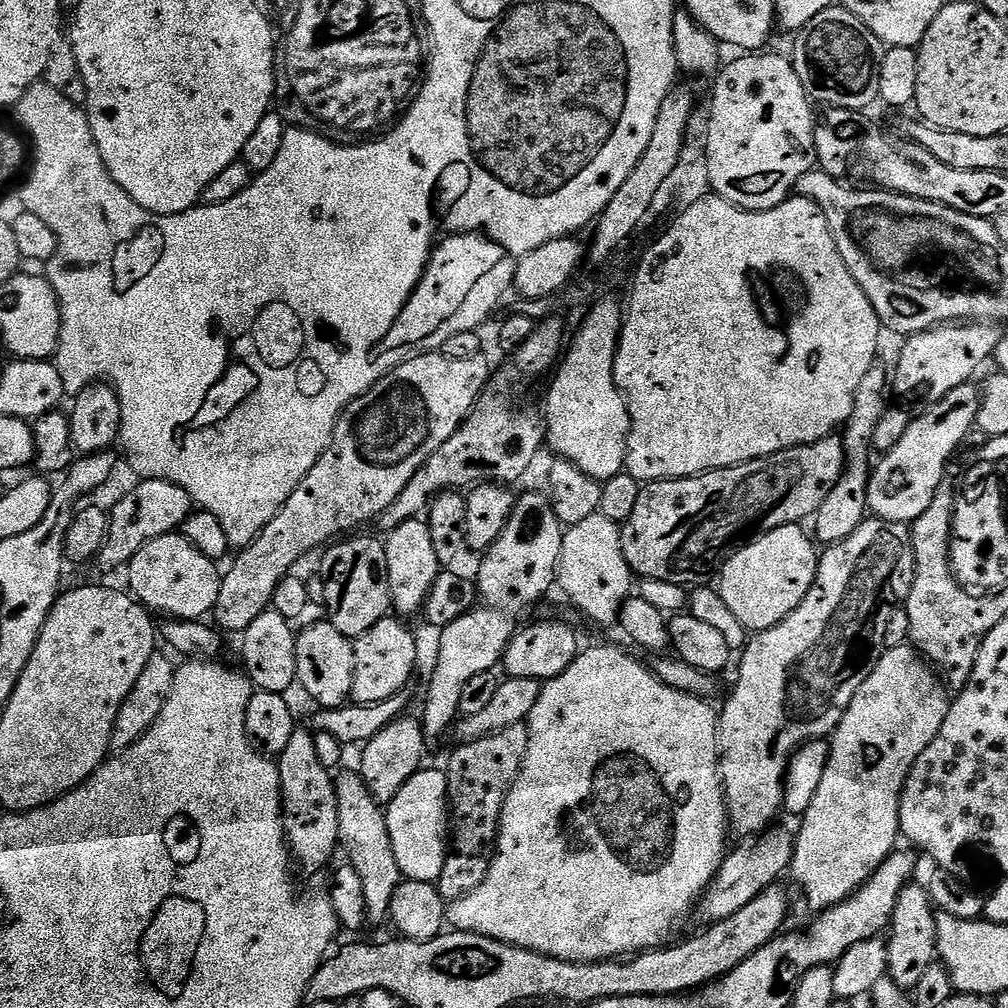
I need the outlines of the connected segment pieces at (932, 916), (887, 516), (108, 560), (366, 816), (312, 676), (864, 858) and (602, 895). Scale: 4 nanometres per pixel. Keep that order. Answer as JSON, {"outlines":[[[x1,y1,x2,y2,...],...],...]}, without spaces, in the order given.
{"outlines":[[[909,882,904,889,898,894,898,906,894,906,894,914,892,915,892,923,890,925,890,933,892,937,887,937,888,946,888,971,887,979,890,979,905,990,910,990,914,986,918,986,918,978,922,978,922,974,926,974,926,970,930,970,932,964,937,963,936,954,936,912,932,906,932,900,928,896,928,889,923,883]],[[969,382,950,390,946,398,935,401,931,405,929,412,924,412,920,417,913,419,908,425,906,434,893,448,887,449,884,456,872,469,872,477,868,483,868,511,877,520,889,520,899,524,911,525,912,521,922,518,922,514,934,502,934,494,940,489,940,483,946,479,944,472,948,468,948,463,952,460,952,455,960,448,960,443,967,438,976,428,976,419,980,409,982,392,979,387,975,388,975,383]],[[141,479,113,508,108,518,108,533,98,557,98,564,104,568,120,568,132,561,134,554,146,542,162,538,181,529,184,520,194,511,190,494,182,486,165,480]],[[341,771,335,777,338,798,339,847,348,855,347,863,358,872,365,894,367,923,380,924,389,919,392,899,397,886,402,883,398,870,398,858,394,858,394,846,390,846,390,830,385,809,370,794,359,771]],[[320,618,317,624,308,624,299,629,296,637,296,657,298,674,296,684,304,687,304,692,321,709,342,708,352,700,354,686,353,637,342,634,327,619]],[[911,646,889,648,870,670,870,678,858,686,858,694,844,712,840,725,830,737,829,758,825,774,810,808,799,821,800,833,795,833,796,849,792,855,790,877,800,887,812,914,841,904,860,885,866,883,878,866,897,847,900,836,900,796,904,783,922,750,934,742,946,722,950,692,943,679,926,663,923,656]],[[608,644,602,645,601,648,587,648,585,647,577,655,576,661,565,672,558,674,558,678,549,680,543,685,533,712,526,719,528,733,530,734,530,746,526,750,524,765,520,767,520,773,516,775,516,780,512,784,510,791,508,791,508,797,502,806,500,829,498,830,498,838,496,839,496,852,492,855,492,865,482,882,482,886,470,890,470,894,459,896,457,900,451,901,446,908,447,923,457,932,476,932,480,936,489,936,495,940,501,940,504,944,513,944,514,946,525,948,531,952,537,952,543,956,558,958,562,962,578,962,579,964,593,964,596,960,627,958,637,952,645,952,648,948,658,948,667,945,673,939,673,937,671,938,672,923,675,920,682,919,687,912,689,915,695,909,698,901,707,890,708,885,716,879,717,874,720,872,720,867,726,855,724,835,729,835,730,832,728,805,724,802,724,786,718,771,718,749,716,746,717,709,715,707,712,709,708,705,709,701,707,699,691,696,688,692,674,690,670,686,666,686,658,679,655,671,649,665,647,668,642,661,635,660,632,656,627,656,620,648,611,648]]]}

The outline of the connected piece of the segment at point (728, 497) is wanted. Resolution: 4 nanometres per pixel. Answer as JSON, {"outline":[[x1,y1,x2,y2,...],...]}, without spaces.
{"outline":[[833,434,817,444,803,444,782,450,779,456,748,460,733,468,714,468,683,480,653,480,645,483,638,494,634,512,622,524,622,554,631,571,640,578,658,578,658,582,674,582,685,586,704,586,724,567,724,561,750,540,780,528,783,524,811,521,826,502,826,494,834,490,844,472,844,441]]}

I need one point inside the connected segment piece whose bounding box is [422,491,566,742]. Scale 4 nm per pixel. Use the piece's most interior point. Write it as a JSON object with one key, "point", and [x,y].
{"point":[520,568]}

